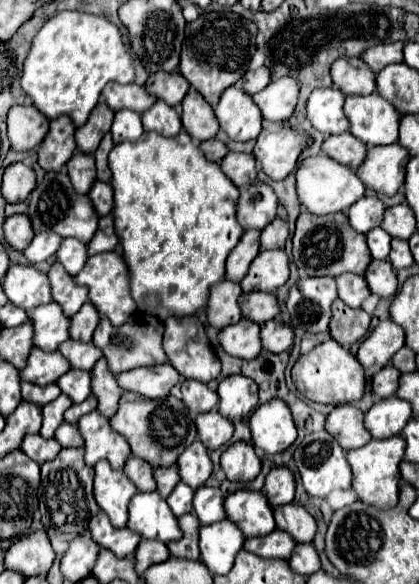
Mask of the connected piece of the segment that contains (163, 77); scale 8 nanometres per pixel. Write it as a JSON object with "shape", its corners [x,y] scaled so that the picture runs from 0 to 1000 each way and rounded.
{"shape":[[[377,122],[353,132],[344,149],[353,159],[396,173],[401,180],[430,180],[453,152],[453,142],[425,122],[411,122],[411,125]]]}

